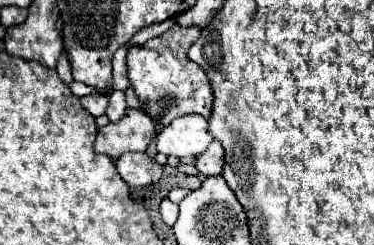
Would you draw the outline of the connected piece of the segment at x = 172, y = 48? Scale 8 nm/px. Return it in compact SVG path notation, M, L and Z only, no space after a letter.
M174 24L168 32L158 38L148 40L142 46L128 48L126 66L128 66L128 80L134 88L140 108L158 124L168 126L174 118L186 114L200 114L204 118L210 116L212 110L212 88L204 74L204 70L188 60L188 48L200 38L198 26L180 26Z

